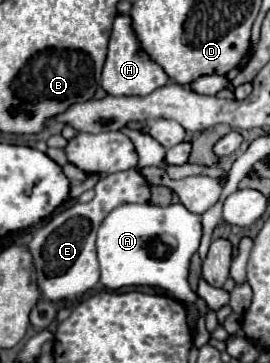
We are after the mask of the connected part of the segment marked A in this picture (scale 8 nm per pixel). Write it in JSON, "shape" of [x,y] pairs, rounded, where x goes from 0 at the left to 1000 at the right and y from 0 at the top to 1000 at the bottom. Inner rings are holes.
{"shape":[[[456,562],[426,573],[374,617],[367,650],[359,650],[359,700],[367,700],[367,733],[374,733],[374,782],[404,799],[433,799],[456,788],[581,788],[619,799],[633,815],[678,826],[678,832],[722,835],[730,815],[700,793],[693,749],[700,749],[700,716],[730,694],[744,661],[744,595],[707,590],[678,562],[633,562],[633,567],[567,567],[567,562]],[[589,661],[619,678],[611,700],[567,694],[567,667]]]}

